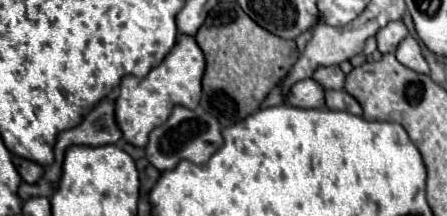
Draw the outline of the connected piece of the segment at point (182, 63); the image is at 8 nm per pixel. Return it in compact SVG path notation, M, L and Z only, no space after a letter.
M179 36L173 50L167 54L163 64L153 68L145 78L125 76L119 86L119 96L115 100L115 114L123 140L133 146L145 146L153 128L167 122L171 110L181 104L185 108L197 108L201 100L201 78L205 72L205 58L195 38Z

